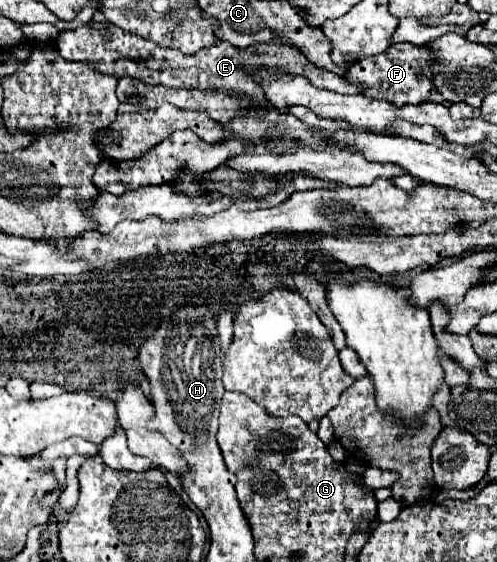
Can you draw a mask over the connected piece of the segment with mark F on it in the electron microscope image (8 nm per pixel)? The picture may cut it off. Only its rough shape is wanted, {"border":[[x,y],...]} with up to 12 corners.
{"border":[[392,44],[354,62],[346,82],[398,106],[432,92],[424,46]]}

